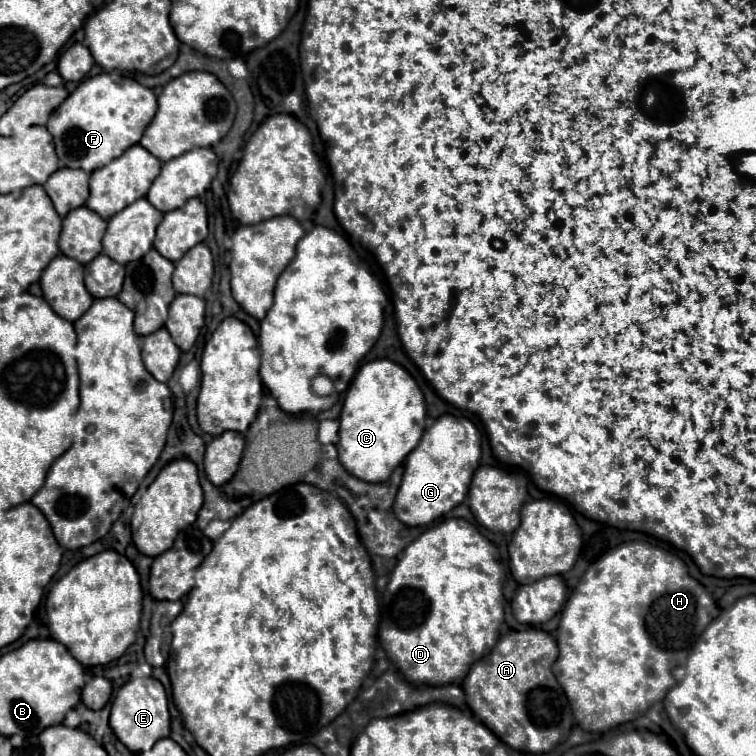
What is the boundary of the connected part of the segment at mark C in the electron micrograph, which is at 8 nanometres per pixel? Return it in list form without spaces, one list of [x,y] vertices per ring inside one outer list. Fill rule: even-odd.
[[[388,359],[366,363],[360,367],[344,397],[338,459],[350,475],[362,481],[382,483],[418,445],[424,433],[424,419],[424,395],[406,369]]]

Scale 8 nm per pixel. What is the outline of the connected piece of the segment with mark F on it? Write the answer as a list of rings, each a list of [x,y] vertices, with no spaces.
[[[100,73],[84,79],[74,93],[50,115],[48,131],[54,137],[60,165],[92,173],[120,157],[142,139],[144,129],[156,115],[156,95],[152,89],[120,73]]]

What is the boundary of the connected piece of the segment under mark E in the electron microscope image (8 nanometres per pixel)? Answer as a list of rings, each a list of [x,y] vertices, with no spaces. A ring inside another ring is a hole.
[[[132,677],[128,679],[118,695],[112,701],[110,711],[110,727],[116,733],[116,737],[132,751],[142,753],[154,747],[158,739],[164,739],[170,735],[170,713],[168,713],[168,695],[164,691],[164,685],[154,677]]]

